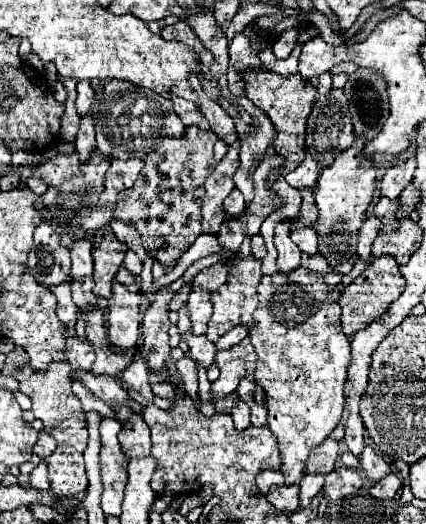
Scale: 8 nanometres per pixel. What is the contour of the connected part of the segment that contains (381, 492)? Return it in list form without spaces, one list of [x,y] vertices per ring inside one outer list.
[[[391,473],[389,477],[385,477],[385,479],[381,479],[377,485],[373,485],[373,487],[369,489],[369,493],[371,493],[375,499],[393,499],[393,497],[397,495],[399,487],[401,487],[401,481],[397,479],[395,473]]]

